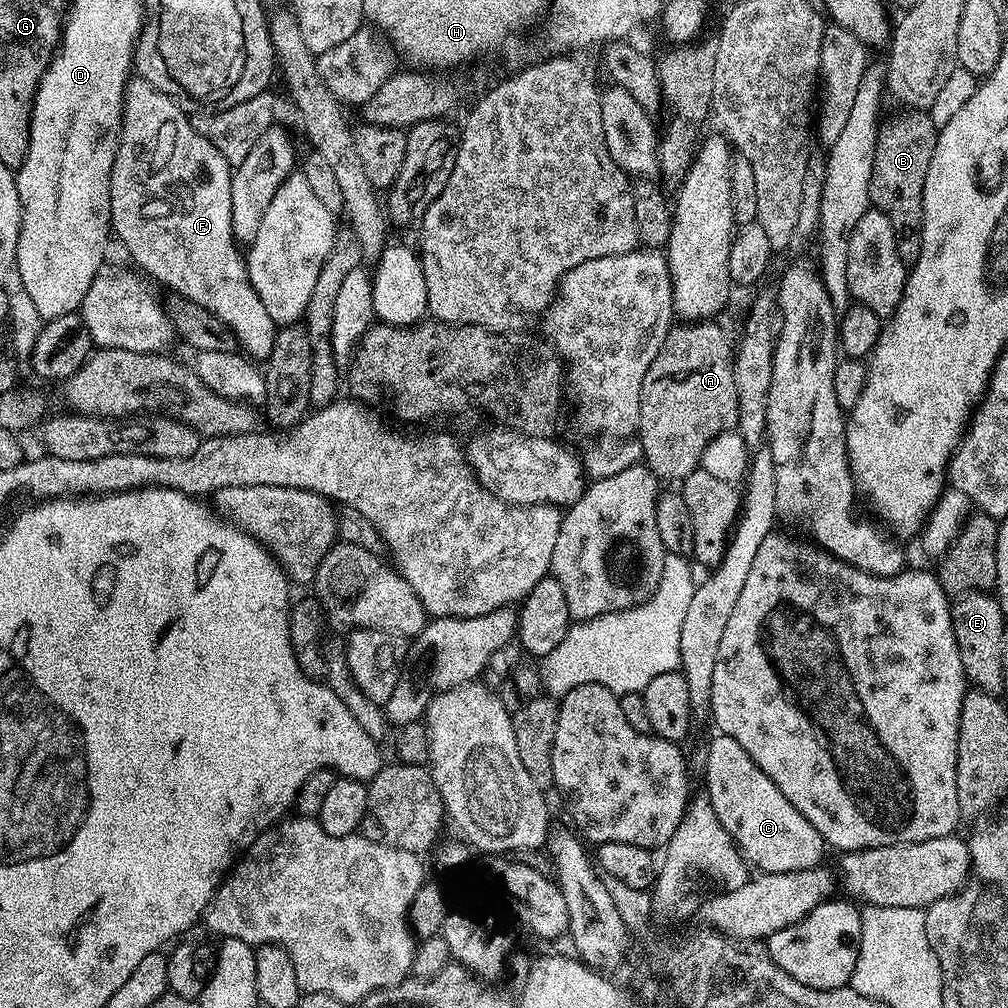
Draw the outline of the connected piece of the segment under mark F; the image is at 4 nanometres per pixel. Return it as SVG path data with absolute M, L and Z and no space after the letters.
M129 79L124 92L120 141L110 174L110 214L115 239L124 243L125 250L132 255L131 263L145 277L151 278L157 285L165 284L169 293L184 296L190 302L210 310L210 314L226 322L228 329L236 335L239 347L253 361L264 362L274 346L278 326L270 314L266 314L262 300L252 289L245 257L239 252L238 241L232 234L232 173L233 169L226 158L222 158L220 151L205 136L196 132L189 113L179 108L166 94L150 86L150 82Z

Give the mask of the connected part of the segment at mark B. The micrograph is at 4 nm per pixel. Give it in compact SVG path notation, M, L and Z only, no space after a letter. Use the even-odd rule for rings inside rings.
M896 110L892 117L879 125L874 150L874 170L870 174L870 204L877 208L886 218L890 218L890 226L896 232L898 258L902 258L905 266L918 262L918 254L922 250L922 222L924 221L924 187L926 186L926 170L930 170L930 158L934 158L936 133L938 126L931 115L924 110Z

